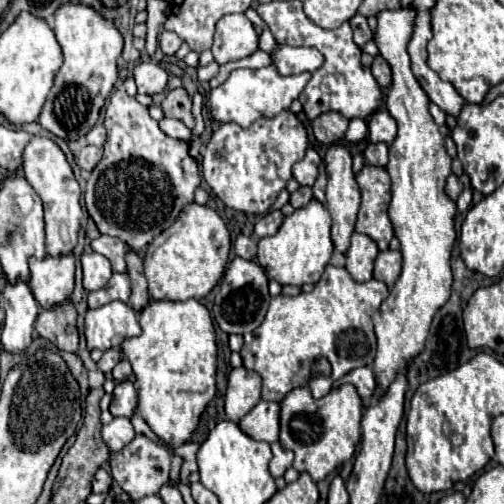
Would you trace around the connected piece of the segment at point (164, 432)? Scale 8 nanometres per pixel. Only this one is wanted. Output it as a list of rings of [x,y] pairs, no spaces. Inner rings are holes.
[[[149,299],[139,313],[139,323],[143,333],[125,339],[121,345],[137,379],[139,413],[161,441],[179,447],[193,435],[201,413],[215,397],[217,343],[213,319],[197,299],[185,303]]]

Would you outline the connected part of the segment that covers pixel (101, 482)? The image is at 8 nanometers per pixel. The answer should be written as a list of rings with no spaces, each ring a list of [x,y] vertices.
[[[99,469],[93,477],[93,493],[103,493],[111,485],[111,475],[105,469]]]

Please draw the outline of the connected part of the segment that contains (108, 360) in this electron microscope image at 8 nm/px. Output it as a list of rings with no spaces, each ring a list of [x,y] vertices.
[[[109,349],[109,351],[105,351],[105,353],[103,353],[103,357],[99,359],[97,367],[99,367],[103,373],[111,373],[111,369],[117,365],[117,361],[119,361],[119,359],[121,359],[119,349]]]

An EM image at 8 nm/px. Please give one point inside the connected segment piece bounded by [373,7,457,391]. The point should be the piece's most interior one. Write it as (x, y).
(422, 214)

